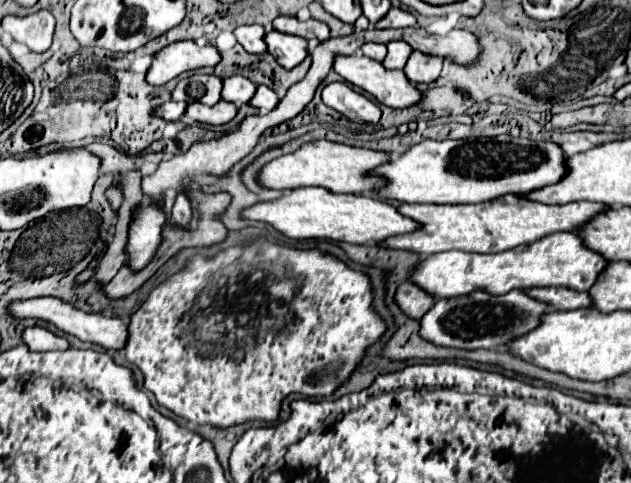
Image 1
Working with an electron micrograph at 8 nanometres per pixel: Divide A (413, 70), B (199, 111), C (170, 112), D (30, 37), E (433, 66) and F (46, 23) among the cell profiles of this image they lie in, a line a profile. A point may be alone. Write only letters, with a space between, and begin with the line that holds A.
A E
B
C
D F

